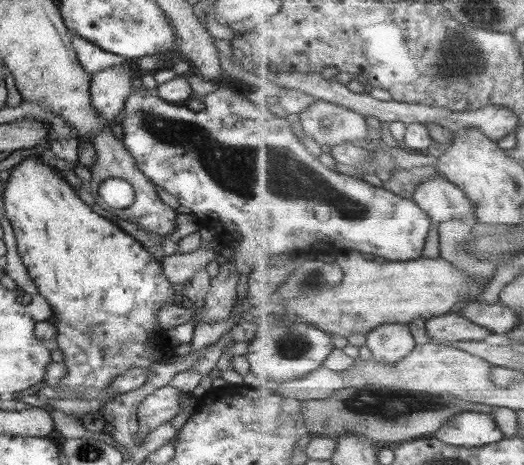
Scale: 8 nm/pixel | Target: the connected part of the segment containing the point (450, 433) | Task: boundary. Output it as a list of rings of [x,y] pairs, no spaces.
[[[478,411],[456,415],[435,435],[445,443],[457,447],[485,447],[506,438],[495,415]]]

